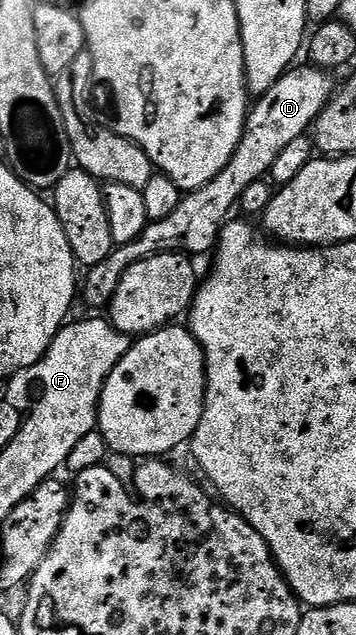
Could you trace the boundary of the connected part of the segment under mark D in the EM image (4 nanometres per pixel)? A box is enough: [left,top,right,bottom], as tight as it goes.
[83,65,335,308]

